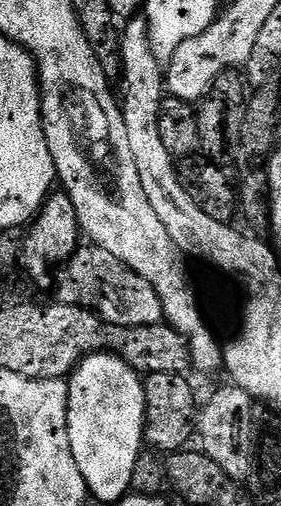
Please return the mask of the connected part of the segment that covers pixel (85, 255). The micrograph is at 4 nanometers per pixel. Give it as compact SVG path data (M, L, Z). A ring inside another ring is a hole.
M78 248L60 270L62 273L57 277L60 304L91 309L108 325L119 325L128 329L162 324L161 296L155 291L155 287L148 285L138 273L116 261L105 249L88 248Z

